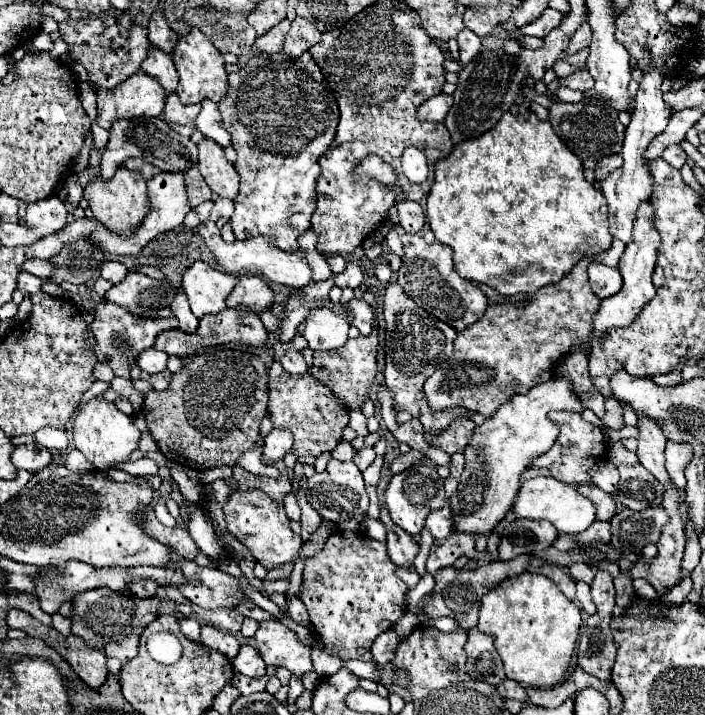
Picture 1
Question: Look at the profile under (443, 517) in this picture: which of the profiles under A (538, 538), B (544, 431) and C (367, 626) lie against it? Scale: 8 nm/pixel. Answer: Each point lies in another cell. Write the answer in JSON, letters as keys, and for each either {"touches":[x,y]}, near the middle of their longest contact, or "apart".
{"A":"apart","B":{"touches":[452,515]},"C":"apart"}

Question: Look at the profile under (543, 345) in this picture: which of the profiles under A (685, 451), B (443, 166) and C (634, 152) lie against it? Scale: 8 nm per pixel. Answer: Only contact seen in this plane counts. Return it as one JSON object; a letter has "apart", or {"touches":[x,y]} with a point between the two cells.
{"A":"apart","B":{"touches":[574,266]},"C":{"touches":[620,240]}}

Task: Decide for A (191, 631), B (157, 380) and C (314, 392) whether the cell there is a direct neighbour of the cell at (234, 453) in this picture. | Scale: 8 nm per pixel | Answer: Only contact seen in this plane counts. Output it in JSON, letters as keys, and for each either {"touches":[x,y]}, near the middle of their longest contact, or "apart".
{"A":"apart","B":{"touches":[166,387]},"C":{"touches":[267,389]}}

